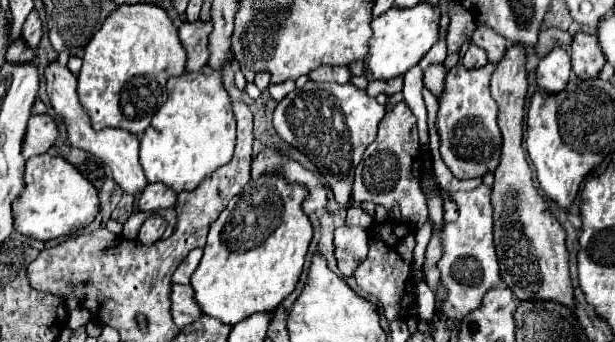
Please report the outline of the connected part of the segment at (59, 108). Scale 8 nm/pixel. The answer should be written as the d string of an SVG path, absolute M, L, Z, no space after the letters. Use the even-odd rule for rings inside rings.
M53 60L45 68L45 80L47 80L47 96L53 106L53 110L61 116L61 122L65 124L67 130L67 144L81 148L85 152L95 154L99 160L103 160L111 172L115 182L127 192L127 194L137 194L147 186L147 178L143 174L143 168L139 164L139 138L135 134L129 134L127 130L117 130L117 128L103 128L95 132L91 128L89 116L83 114L83 108L77 98L77 78L71 74L67 66L61 66L57 60Z

